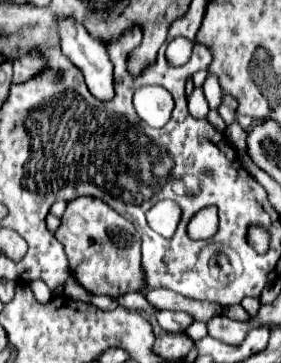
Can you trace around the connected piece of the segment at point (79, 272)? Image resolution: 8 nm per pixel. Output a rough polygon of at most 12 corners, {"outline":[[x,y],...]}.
{"outline":[[76,197],[56,239],[90,293],[146,291],[140,235]]}

